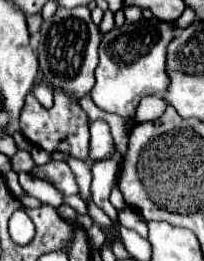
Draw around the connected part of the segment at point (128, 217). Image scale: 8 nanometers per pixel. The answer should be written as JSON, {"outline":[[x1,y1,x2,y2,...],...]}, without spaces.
{"outline":[[125,205,121,211,119,211,119,223,137,231,141,237,147,237,147,223,143,219,143,215,139,215,139,211,133,211,131,205]]}

